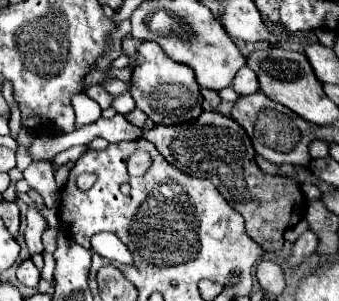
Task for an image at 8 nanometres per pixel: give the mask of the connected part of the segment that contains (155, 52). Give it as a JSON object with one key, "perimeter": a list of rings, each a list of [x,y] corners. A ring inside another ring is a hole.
{"perimeter":[[[141,42],[141,46],[137,48],[129,92],[135,100],[135,106],[143,110],[153,124],[163,124],[163,126],[183,124],[195,120],[203,112],[201,88],[195,80],[193,70],[185,64],[167,58],[167,54],[163,54],[163,50],[155,42]]]}

